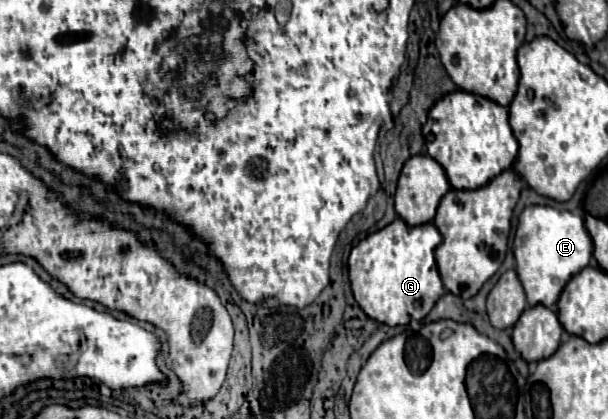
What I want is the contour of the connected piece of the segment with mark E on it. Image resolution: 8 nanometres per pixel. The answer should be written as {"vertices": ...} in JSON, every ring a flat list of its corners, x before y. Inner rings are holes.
{"vertices":[[544,205,526,207,518,217,514,235,514,259,528,305,544,305,548,309,554,309,558,295,568,279,590,263,592,249,592,239,580,215]]}

